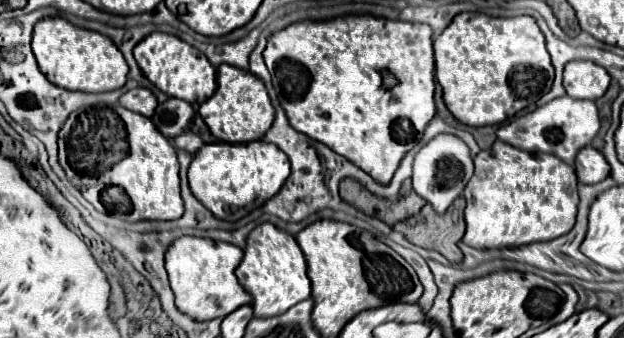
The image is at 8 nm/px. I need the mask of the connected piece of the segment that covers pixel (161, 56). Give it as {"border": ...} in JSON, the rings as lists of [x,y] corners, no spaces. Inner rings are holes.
{"border":[[[153,32],[151,36],[147,36],[147,40],[141,40],[135,46],[135,60],[137,60],[139,68],[143,70],[145,78],[151,80],[167,96],[181,98],[191,104],[195,104],[195,102],[203,104],[215,92],[217,70],[213,68],[213,64],[205,58],[203,52],[199,52],[197,48],[179,40],[177,36]]]}

